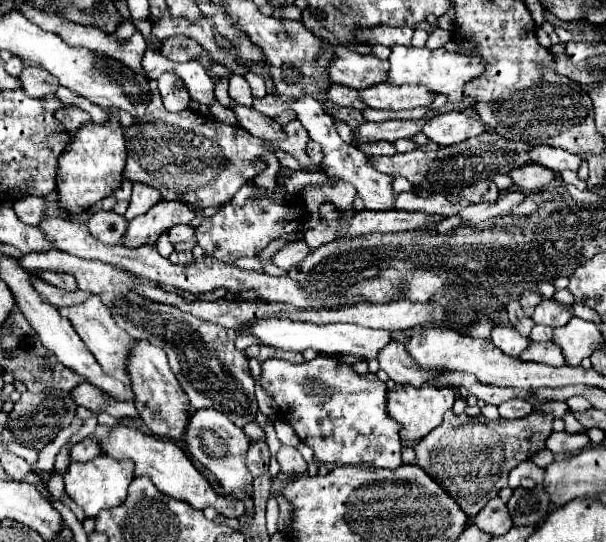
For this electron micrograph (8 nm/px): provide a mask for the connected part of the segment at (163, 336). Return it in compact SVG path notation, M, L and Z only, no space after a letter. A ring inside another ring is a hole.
M60 250L22 254L20 258L16 258L16 262L30 274L36 274L38 270L72 274L80 290L92 292L102 298L106 308L112 312L112 318L116 320L116 324L120 324L120 328L124 328L124 332L128 332L132 338L146 338L152 344L164 348L170 360L170 368L180 380L194 408L220 410L228 414L230 420L240 428L244 428L250 420L256 420L258 404L254 396L254 380L248 370L248 358L244 356L244 352L234 348L236 332L232 332L230 328L208 324L192 314L184 314L176 306L164 306L138 296L136 292L132 292L132 284L136 282L136 278L128 276L128 272L120 268L112 268L112 264L84 260Z

